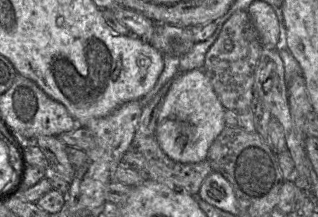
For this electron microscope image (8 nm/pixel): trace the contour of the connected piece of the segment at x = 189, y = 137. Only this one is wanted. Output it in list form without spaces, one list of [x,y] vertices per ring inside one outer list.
[[[202,69],[179,72],[169,83],[161,106],[154,137],[173,161],[184,164],[207,159],[208,150],[226,126],[224,107]]]

